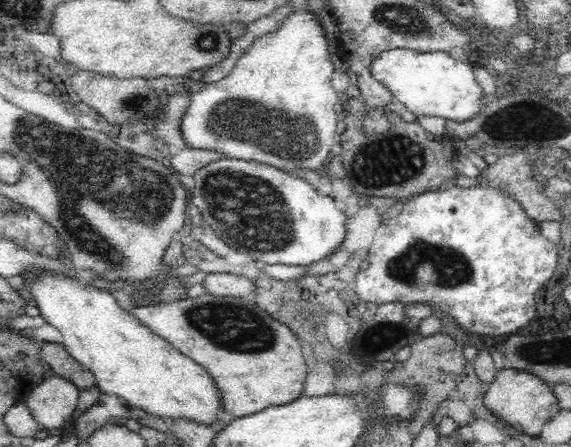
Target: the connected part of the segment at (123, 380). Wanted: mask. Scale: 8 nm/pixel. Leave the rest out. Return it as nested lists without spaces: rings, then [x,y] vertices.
[[[34,266],[23,270],[19,275],[25,279],[27,296],[35,300],[45,322],[63,334],[66,351],[95,375],[102,394],[120,397],[131,406],[167,421],[190,418],[208,427],[215,422],[215,414],[222,408],[221,397],[206,368],[143,326],[135,315],[117,303],[109,290]]]

